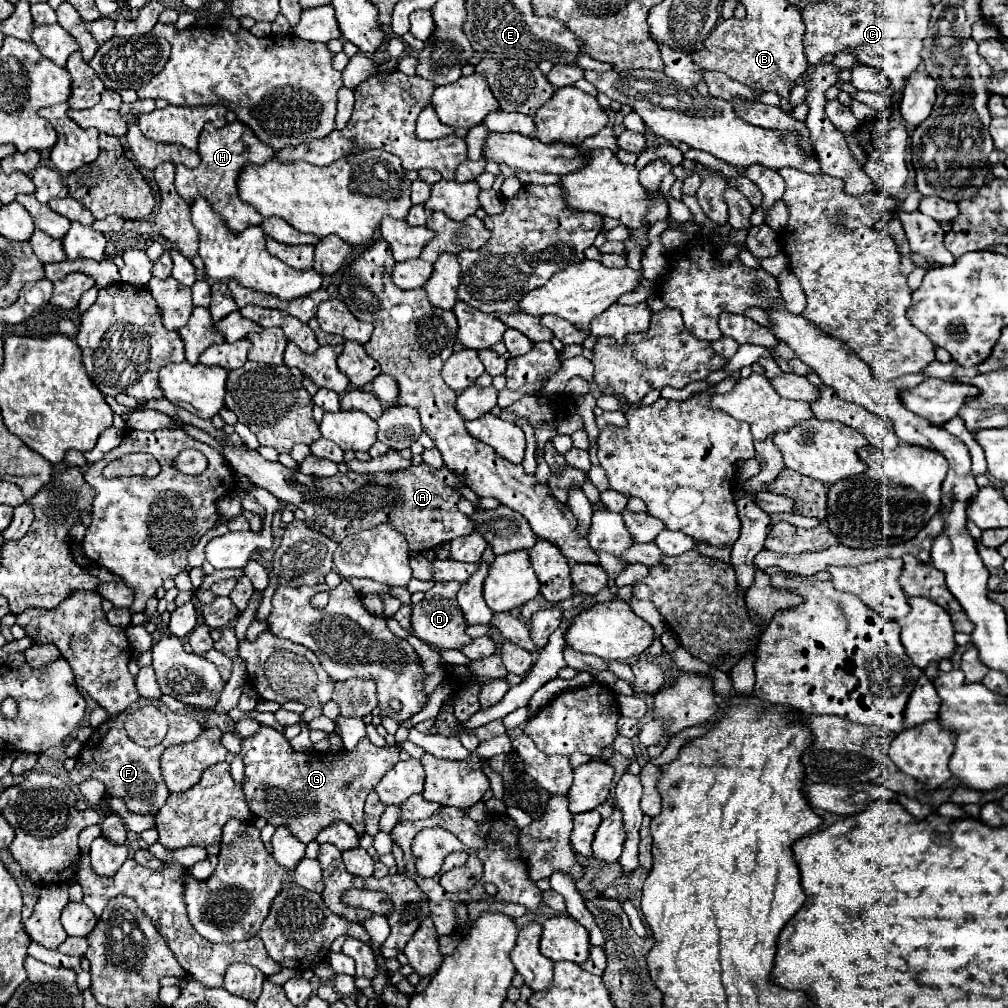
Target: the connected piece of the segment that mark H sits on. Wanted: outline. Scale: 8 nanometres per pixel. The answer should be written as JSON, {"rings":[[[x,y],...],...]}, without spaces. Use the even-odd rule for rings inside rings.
{"rings":[[[236,120],[226,124],[224,128],[214,128],[212,122],[208,122],[200,134],[198,154],[202,156],[202,162],[198,168],[184,168],[182,164],[176,166],[176,190],[180,196],[190,204],[196,194],[204,196],[216,212],[224,218],[228,228],[232,232],[242,232],[250,224],[262,224],[260,212],[256,212],[250,204],[244,204],[238,198],[238,176],[246,164],[264,164],[274,156],[274,150],[264,144],[244,122]]]}

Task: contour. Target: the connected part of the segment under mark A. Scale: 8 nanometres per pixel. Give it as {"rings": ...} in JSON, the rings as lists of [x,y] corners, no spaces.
{"rings":[[[224,444],[224,456],[238,474],[248,476],[254,484],[266,488],[276,498],[304,510],[304,524],[308,528],[318,530],[336,542],[344,540],[348,534],[376,528],[380,522],[390,522],[394,530],[402,532],[412,552],[426,552],[442,542],[474,532],[472,520],[456,506],[462,498],[458,488],[464,486],[464,480],[448,466],[438,470],[430,464],[418,464],[406,470],[374,474],[348,470],[348,474],[338,472],[332,478],[314,478],[290,470],[282,462],[268,462],[256,450],[238,450]]]}

